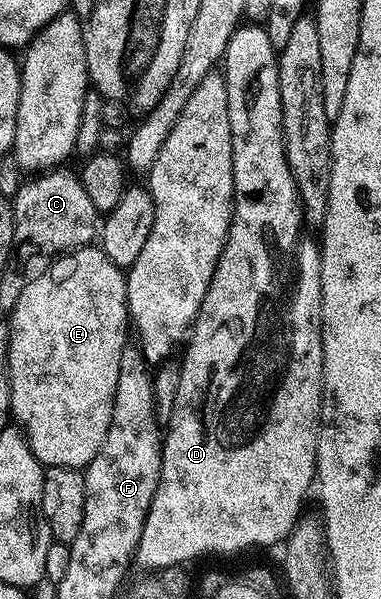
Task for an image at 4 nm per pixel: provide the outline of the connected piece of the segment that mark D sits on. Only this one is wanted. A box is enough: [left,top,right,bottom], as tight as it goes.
[134,25,323,573]

